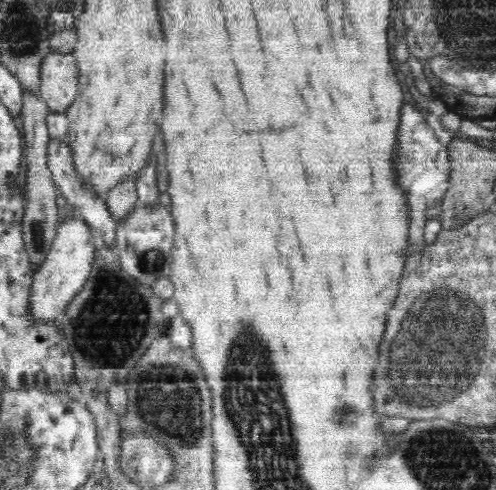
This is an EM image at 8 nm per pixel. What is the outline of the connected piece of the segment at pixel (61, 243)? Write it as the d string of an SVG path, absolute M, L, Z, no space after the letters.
M66 219L57 227L57 234L46 259L35 270L30 285L30 318L35 323L57 322L64 315L65 307L78 295L89 278L95 257L94 237L90 225L80 219Z

